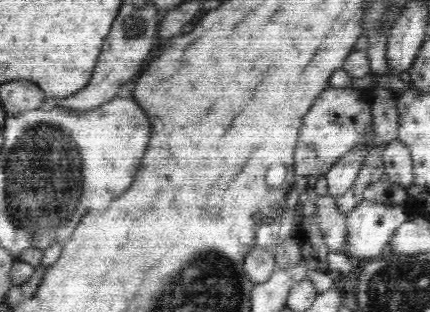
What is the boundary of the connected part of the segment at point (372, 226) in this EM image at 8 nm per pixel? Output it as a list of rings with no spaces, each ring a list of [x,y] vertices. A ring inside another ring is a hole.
[[[365,199],[358,203],[346,219],[346,243],[343,252],[350,258],[360,262],[368,261],[370,258],[378,258],[385,254],[385,249],[393,237],[394,231],[409,220],[406,204],[386,205]]]

